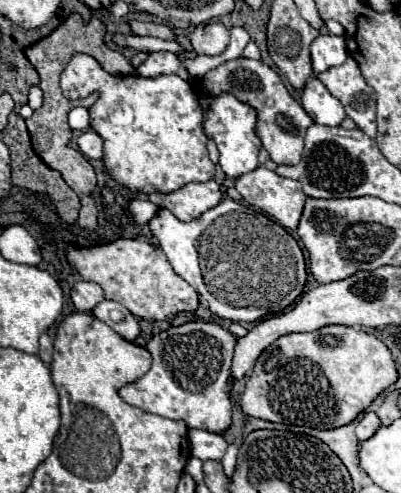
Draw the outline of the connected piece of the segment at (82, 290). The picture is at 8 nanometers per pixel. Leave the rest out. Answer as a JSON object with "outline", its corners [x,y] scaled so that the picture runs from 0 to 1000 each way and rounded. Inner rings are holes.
{"outline":[[[192,570],[177,586],[177,611],[202,635],[232,631],[232,623],[257,611],[257,586],[247,574],[232,570]]]}

